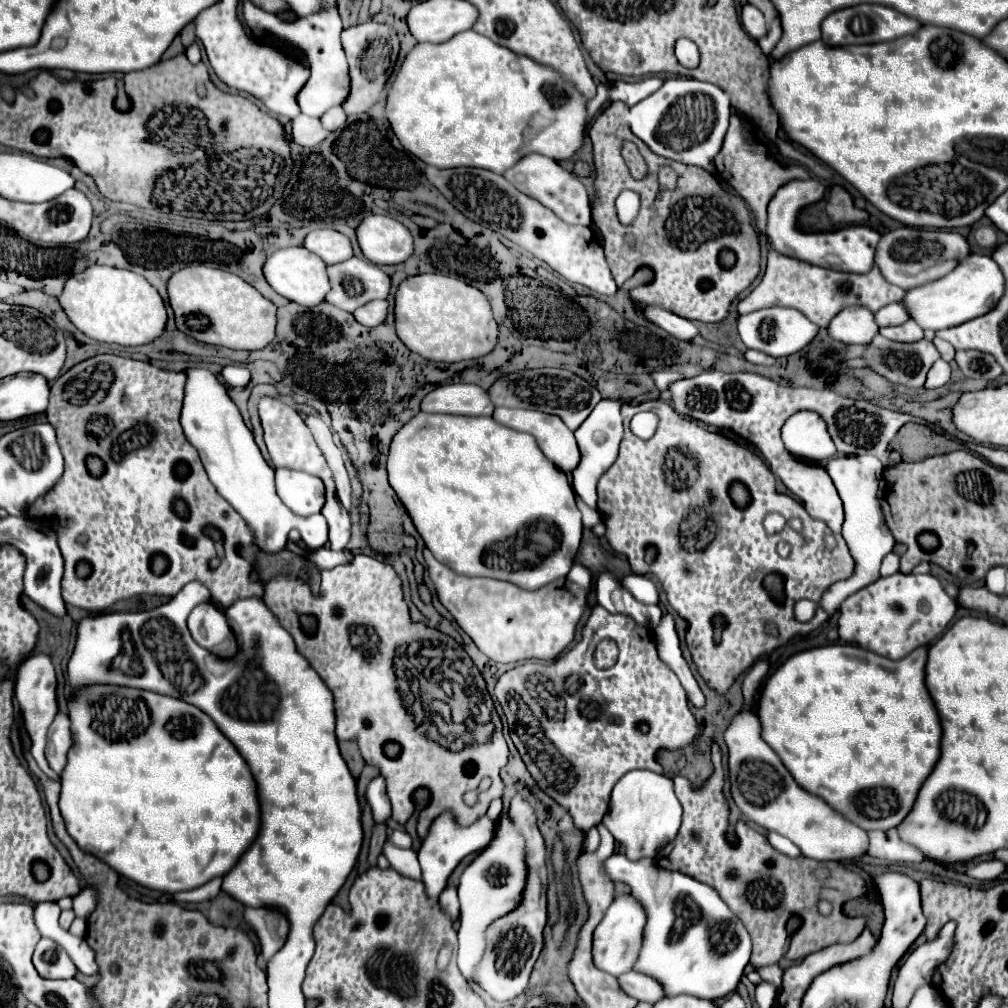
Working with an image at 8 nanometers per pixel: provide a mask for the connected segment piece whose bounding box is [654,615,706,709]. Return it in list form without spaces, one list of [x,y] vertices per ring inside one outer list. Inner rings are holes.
[[[664,615],[654,633],[656,633],[656,645],[658,645],[658,655],[660,655],[660,659],[664,659],[664,663],[668,663],[668,665],[674,669],[674,673],[678,675],[682,687],[684,687],[686,693],[688,693],[690,703],[692,703],[696,709],[704,707],[706,697],[704,697],[704,693],[700,691],[700,687],[698,687],[698,683],[696,683],[696,679],[694,679],[694,675],[692,675],[688,663],[686,663],[684,657],[682,657],[680,641],[678,641],[678,635],[676,635],[676,629],[674,629],[674,619],[672,619],[670,615]]]

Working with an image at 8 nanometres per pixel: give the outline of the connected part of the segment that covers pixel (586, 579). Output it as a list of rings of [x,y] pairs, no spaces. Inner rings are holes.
[[[576,563],[576,565],[570,569],[568,579],[570,579],[572,583],[576,583],[578,587],[582,587],[582,589],[590,589],[590,587],[592,587],[592,577],[590,577],[590,571],[588,571],[586,567],[582,567],[580,563]]]

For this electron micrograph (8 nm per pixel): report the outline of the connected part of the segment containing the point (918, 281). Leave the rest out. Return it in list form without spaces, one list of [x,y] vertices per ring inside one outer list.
[[[902,227],[882,235],[876,247],[874,263],[888,283],[898,285],[902,289],[912,289],[916,285],[924,285],[936,277],[942,277],[944,273],[950,273],[956,267],[958,259],[966,257],[968,253],[970,253],[970,245],[958,233]]]

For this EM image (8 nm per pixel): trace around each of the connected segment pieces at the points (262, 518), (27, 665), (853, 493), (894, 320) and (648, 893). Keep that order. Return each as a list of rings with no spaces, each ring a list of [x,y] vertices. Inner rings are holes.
[[[188,367],[184,373],[186,397],[180,417],[184,435],[188,443],[194,445],[200,453],[202,465],[216,491],[246,521],[248,529],[254,535],[254,545],[264,553],[278,553],[284,549],[290,529],[298,529],[309,549],[324,547],[324,543],[328,541],[326,519],[320,513],[300,517],[280,501],[274,487],[274,469],[264,461],[252,431],[244,425],[238,407],[226,393],[226,387],[206,367]]]
[[[32,653],[30,657],[26,657],[20,667],[18,667],[18,673],[16,673],[16,699],[20,703],[20,709],[22,709],[22,715],[24,715],[24,727],[30,735],[30,741],[32,741],[32,747],[30,747],[30,753],[32,757],[36,759],[38,767],[50,777],[50,779],[56,779],[58,781],[58,773],[54,773],[48,763],[46,763],[46,757],[44,757],[44,747],[46,747],[46,731],[50,727],[50,723],[54,721],[54,715],[58,711],[58,705],[56,705],[56,675],[54,675],[54,667],[52,667],[52,661],[46,653]]]
[[[874,455],[838,457],[838,459],[830,459],[826,463],[826,471],[830,473],[832,481],[838,489],[838,495],[844,503],[846,521],[842,527],[842,537],[846,539],[850,555],[854,557],[854,563],[856,563],[852,577],[848,577],[846,581],[838,581],[826,589],[820,605],[826,609],[828,615],[834,615],[846,597],[850,597],[858,589],[864,589],[866,585],[870,585],[872,581],[876,581],[880,577],[880,563],[894,547],[894,537],[884,523],[884,515],[882,515],[880,503],[876,499],[882,469],[884,469],[884,465]]]
[[[892,303],[886,305],[884,309],[874,313],[874,321],[878,327],[888,327],[888,325],[902,325],[904,321],[908,321],[908,313],[904,309],[904,305],[900,303]]]
[[[614,853],[612,857],[608,857],[604,861],[602,867],[604,867],[604,873],[614,883],[626,883],[630,887],[630,895],[644,907],[644,911],[648,915],[648,921],[644,927],[644,943],[642,943],[642,949],[640,949],[638,959],[634,963],[634,971],[656,979],[662,985],[666,995],[682,995],[682,993],[692,995],[692,993],[696,993],[694,997],[700,997],[700,999],[720,999],[736,989],[736,985],[740,983],[740,977],[744,973],[744,967],[748,965],[752,941],[750,941],[746,927],[728,909],[728,905],[720,899],[720,895],[712,887],[708,887],[708,885],[704,885],[704,883],[700,883],[700,881],[696,881],[680,871],[664,869],[658,865],[654,858],[640,859],[636,863],[636,861],[628,861],[628,857],[622,853]],[[678,901],[680,901],[680,929],[672,929],[676,923],[676,917],[678,917],[676,915]],[[736,921],[738,921],[738,935],[734,935],[734,933],[730,935],[728,929]],[[716,925],[722,925],[722,941],[710,941],[710,929]]]

